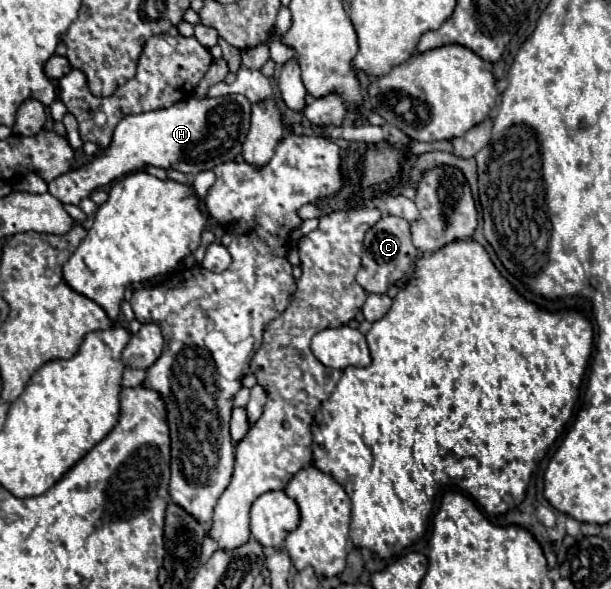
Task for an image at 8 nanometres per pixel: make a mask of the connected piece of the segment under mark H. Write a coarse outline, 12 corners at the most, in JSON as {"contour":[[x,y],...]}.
{"contour":[[246,96],[124,116],[106,152],[54,178],[78,204],[144,164],[198,174],[242,160]]}

